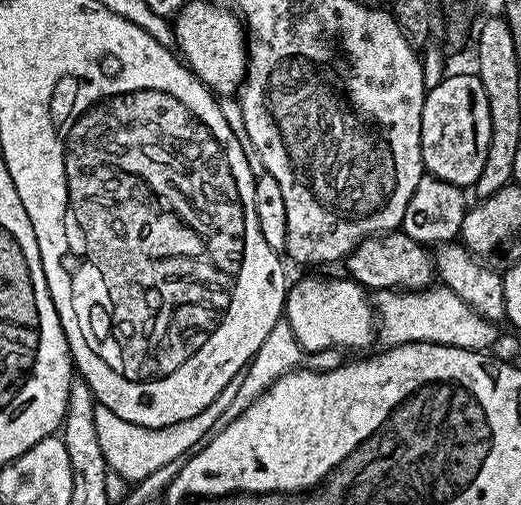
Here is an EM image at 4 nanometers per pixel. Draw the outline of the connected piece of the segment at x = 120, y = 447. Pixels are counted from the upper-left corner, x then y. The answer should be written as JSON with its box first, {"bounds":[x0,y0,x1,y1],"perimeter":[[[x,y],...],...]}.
{"bounds":[96,376,241,483],"perimeter":[[[241,376],[229,379],[229,383],[221,387],[221,395],[217,395],[217,399],[213,399],[213,403],[205,407],[205,411],[193,415],[193,419],[178,421],[160,429],[150,429],[141,427],[137,423],[129,423],[121,419],[121,415],[109,411],[109,407],[96,404],[97,443],[101,443],[101,455],[105,455],[108,470],[119,477],[124,477],[129,483],[135,483],[161,472],[166,465],[174,466],[180,459],[186,458],[200,442],[210,438],[216,432],[217,426],[223,421],[226,409],[231,406],[235,398],[237,387],[241,387]]]}

